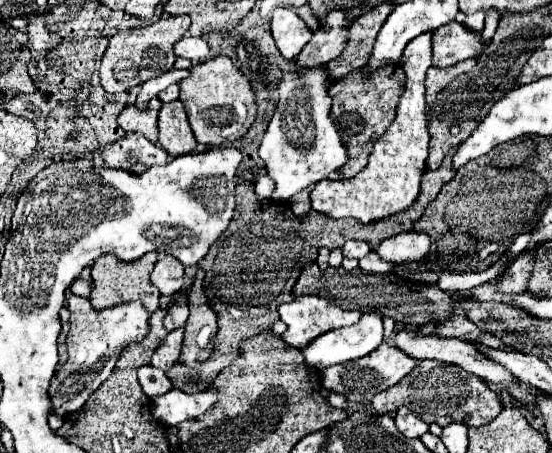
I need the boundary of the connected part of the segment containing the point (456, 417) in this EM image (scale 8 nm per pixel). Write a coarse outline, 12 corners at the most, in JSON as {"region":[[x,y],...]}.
{"region":[[419,361],[371,405],[481,427],[501,411],[483,379]]}

